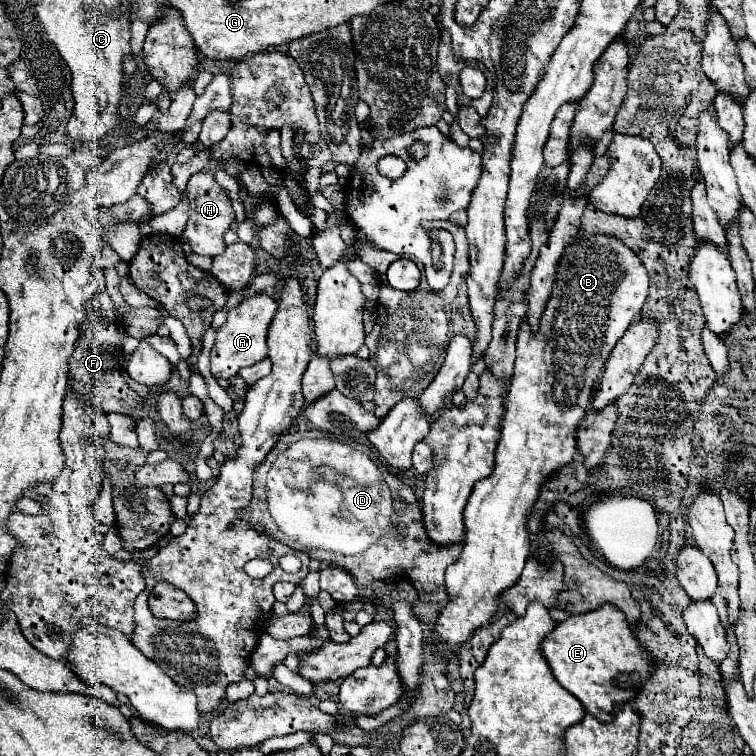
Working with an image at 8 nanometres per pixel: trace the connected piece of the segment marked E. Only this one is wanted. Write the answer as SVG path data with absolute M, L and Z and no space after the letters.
M603 604L593 612L569 616L565 622L559 622L555 626L555 630L543 640L541 648L543 648L543 656L547 658L557 682L561 682L565 686L565 690L569 690L573 696L577 696L581 700L581 704L585 706L585 712L593 714L599 722L605 722L605 724L613 720L617 706L637 698L637 692L643 690L643 686L647 684L647 680L653 672L651 654L647 650L643 650L643 646L635 638L631 626L625 620L625 614L617 606L611 606L611 604Z

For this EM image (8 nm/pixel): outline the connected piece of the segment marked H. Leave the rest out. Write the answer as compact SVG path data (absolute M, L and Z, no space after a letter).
M205 172L193 174L189 178L187 192L189 192L189 220L187 220L187 226L181 234L181 238L189 242L189 246L195 254L215 258L215 256L223 254L223 250L225 250L223 234L229 230L231 222L235 220L235 212L233 212L229 194L215 180L209 180L209 174L205 174Z

